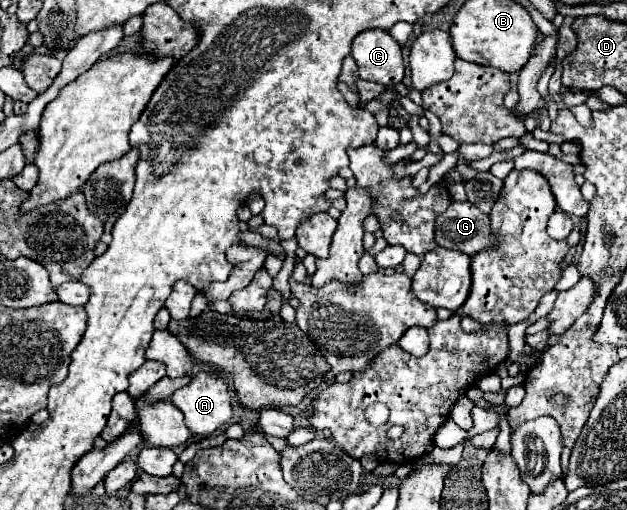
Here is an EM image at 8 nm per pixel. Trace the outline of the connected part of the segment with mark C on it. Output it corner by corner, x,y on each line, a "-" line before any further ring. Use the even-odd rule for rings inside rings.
365,30
353,40
351,56
357,62
359,78
395,88
403,80
401,46
385,30

